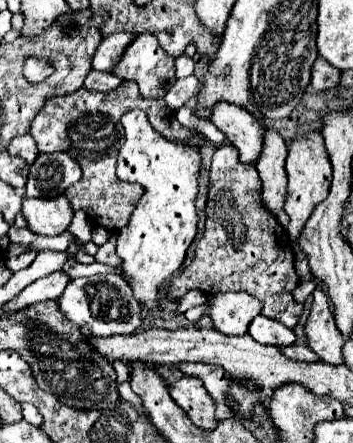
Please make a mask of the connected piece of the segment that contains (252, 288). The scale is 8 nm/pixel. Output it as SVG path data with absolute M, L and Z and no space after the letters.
M224 143L216 149L210 167L210 185L208 185L208 203L206 203L206 233L202 235L194 261L172 279L170 297L180 299L190 289L200 289L206 295L226 293L226 291L244 291L256 297L262 303L262 315L280 321L288 329L294 329L298 323L304 305L296 303L292 291L300 285L300 279L294 269L294 249L286 229L276 221L274 215L264 215L262 199L256 199L256 167L244 165L238 159L236 147Z

